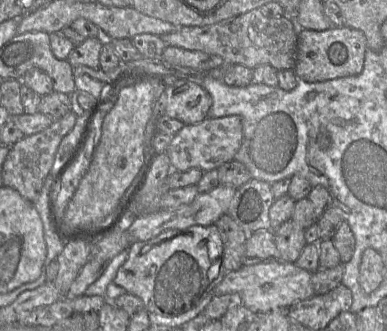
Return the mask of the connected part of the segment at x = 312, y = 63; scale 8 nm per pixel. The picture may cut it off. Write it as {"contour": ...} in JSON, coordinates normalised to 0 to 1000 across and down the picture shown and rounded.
{"contour":[[[894,79],[842,94],[783,88],[770,100],[765,230],[798,251],[928,227],[941,202],[948,124],[938,97]]]}

